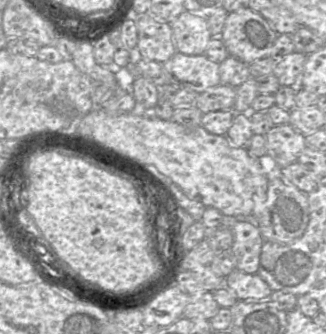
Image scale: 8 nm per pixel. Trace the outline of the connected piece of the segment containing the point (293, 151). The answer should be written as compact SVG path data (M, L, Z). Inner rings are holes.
M289 124L272 126L264 137L266 154L280 168L296 162L299 154L306 147L305 136Z

